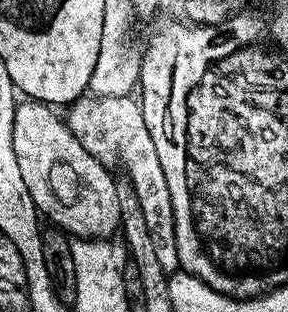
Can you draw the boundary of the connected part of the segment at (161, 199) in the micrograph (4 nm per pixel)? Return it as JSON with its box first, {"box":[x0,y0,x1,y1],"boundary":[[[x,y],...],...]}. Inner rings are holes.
{"box":[65,94,179,274],"boundary":[[[84,94],[66,109],[65,119],[67,122],[67,129],[75,135],[77,142],[81,142],[81,146],[85,146],[85,150],[89,150],[91,156],[96,156],[101,163],[108,166],[116,166],[115,164],[123,163],[123,168],[127,171],[124,172],[126,179],[130,180],[132,186],[137,190],[137,198],[141,202],[141,211],[145,213],[145,222],[149,222],[149,234],[153,234],[153,246],[157,249],[157,262],[161,262],[161,266],[168,272],[168,274],[176,271],[176,269],[179,268],[179,258],[177,256],[177,238],[175,237],[173,202],[169,198],[169,182],[165,182],[165,170],[161,170],[161,158],[157,158],[157,146],[153,146],[153,134],[149,134],[149,126],[145,122],[142,103],[131,94],[125,97],[99,97],[92,94]]]}

